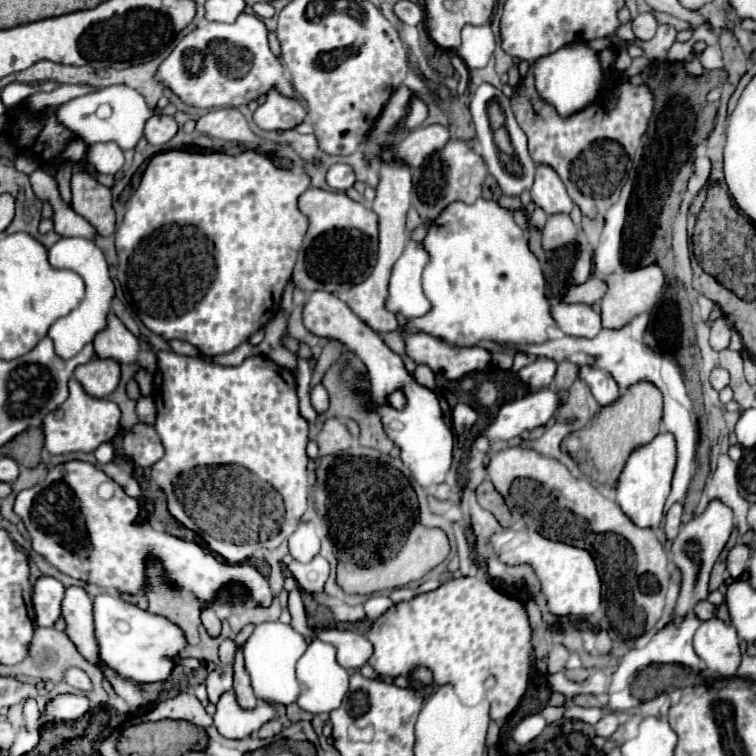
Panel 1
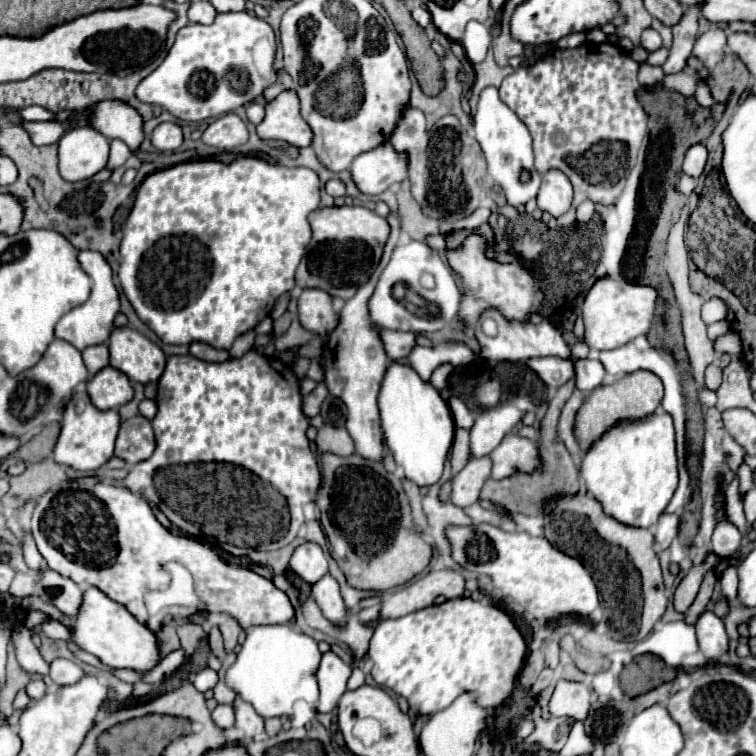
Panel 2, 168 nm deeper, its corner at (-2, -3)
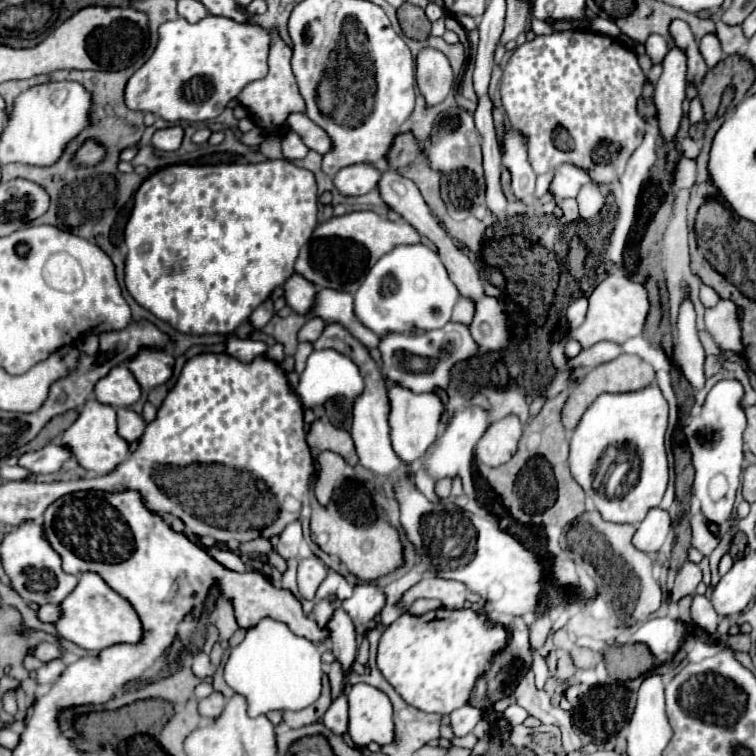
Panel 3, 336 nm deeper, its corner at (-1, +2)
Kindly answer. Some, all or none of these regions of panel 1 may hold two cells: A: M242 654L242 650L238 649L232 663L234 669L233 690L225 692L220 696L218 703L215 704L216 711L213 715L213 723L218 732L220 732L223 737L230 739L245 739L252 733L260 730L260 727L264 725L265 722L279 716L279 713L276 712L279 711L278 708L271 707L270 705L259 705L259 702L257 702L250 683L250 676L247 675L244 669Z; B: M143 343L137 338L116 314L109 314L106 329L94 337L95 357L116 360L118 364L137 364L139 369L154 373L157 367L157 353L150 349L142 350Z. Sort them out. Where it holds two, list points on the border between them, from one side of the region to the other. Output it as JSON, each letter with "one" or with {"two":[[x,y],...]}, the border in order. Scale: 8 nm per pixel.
{"A":{"two":[[233,690],[235,699],[240,707],[251,709],[258,705]]},"B":"one"}

